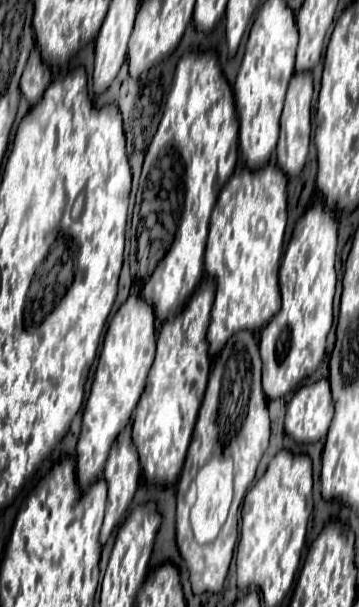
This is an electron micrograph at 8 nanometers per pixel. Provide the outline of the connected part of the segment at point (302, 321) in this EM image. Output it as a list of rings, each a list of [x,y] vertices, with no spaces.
[[[314,201],[304,213],[304,217],[296,223],[294,235],[282,259],[282,267],[280,267],[282,309],[260,333],[260,357],[264,363],[262,385],[264,385],[264,393],[268,399],[284,397],[292,389],[296,389],[300,381],[312,375],[318,369],[320,361],[324,359],[326,335],[332,327],[332,301],[334,301],[334,291],[336,291],[336,269],[334,269],[336,239],[338,239],[338,229],[336,229],[334,213],[326,209],[324,203],[320,205],[318,201]]]

